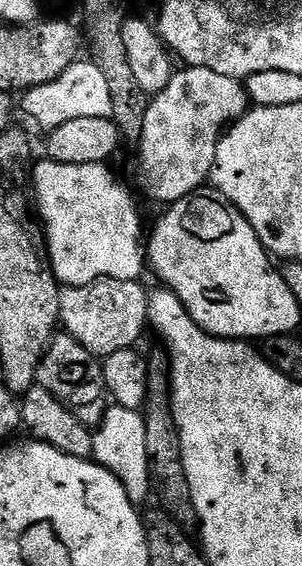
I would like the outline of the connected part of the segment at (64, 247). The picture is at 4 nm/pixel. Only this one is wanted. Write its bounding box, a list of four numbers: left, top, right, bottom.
[32,162,148,286]

